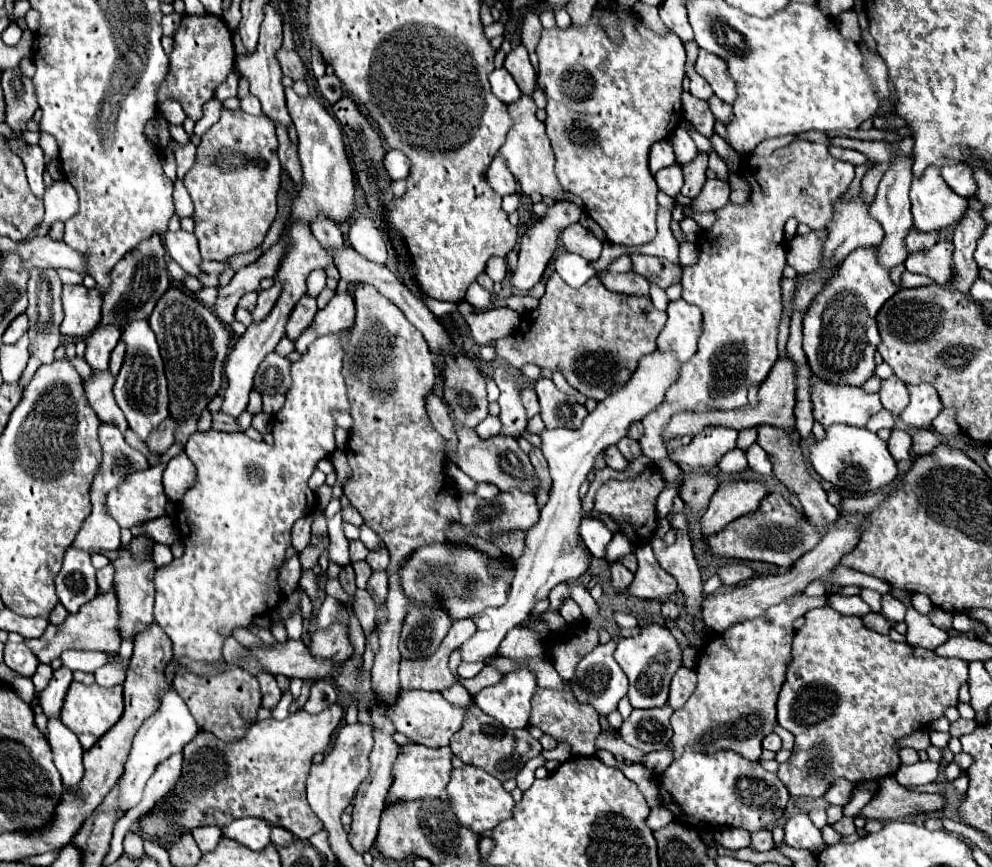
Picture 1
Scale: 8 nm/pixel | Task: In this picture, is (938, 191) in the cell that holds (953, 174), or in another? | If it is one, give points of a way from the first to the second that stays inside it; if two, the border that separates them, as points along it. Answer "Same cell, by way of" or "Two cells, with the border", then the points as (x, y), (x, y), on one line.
Two cells, with the border (940, 168), (941, 175), (943, 176), (945, 183), (949, 185), (949, 187), (955, 193), (957, 193), (958, 196), (964, 197), (968, 200)

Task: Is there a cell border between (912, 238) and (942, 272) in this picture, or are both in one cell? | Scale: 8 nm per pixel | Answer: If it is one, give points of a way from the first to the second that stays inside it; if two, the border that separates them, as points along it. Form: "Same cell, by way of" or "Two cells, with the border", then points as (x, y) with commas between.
Two cells, with the border (908, 254), (930, 249), (940, 239)

